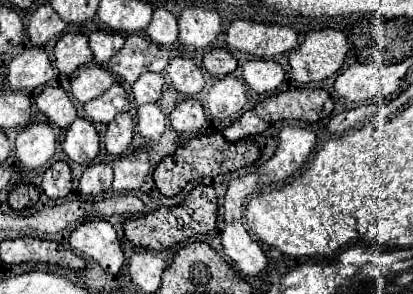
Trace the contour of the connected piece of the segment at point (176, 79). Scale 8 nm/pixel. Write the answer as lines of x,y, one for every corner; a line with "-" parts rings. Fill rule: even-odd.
186,57
172,59
166,73
168,73
172,85
188,97
194,97
204,87
204,73
192,59
186,59

